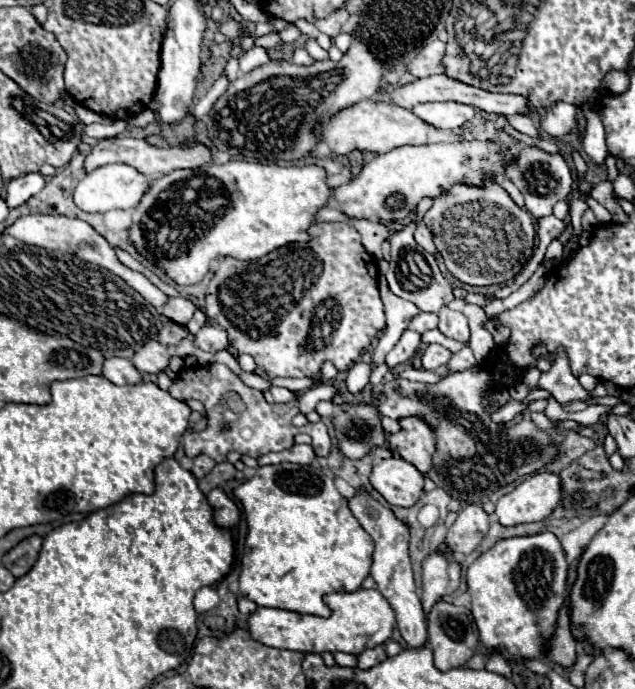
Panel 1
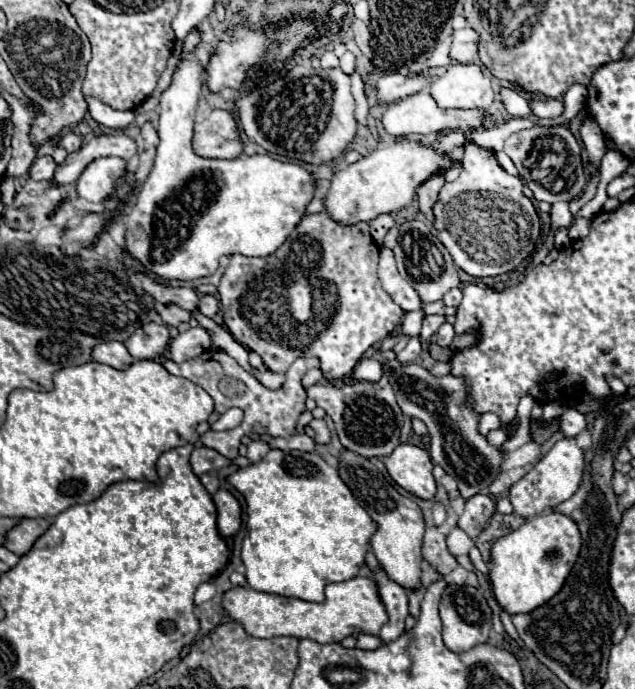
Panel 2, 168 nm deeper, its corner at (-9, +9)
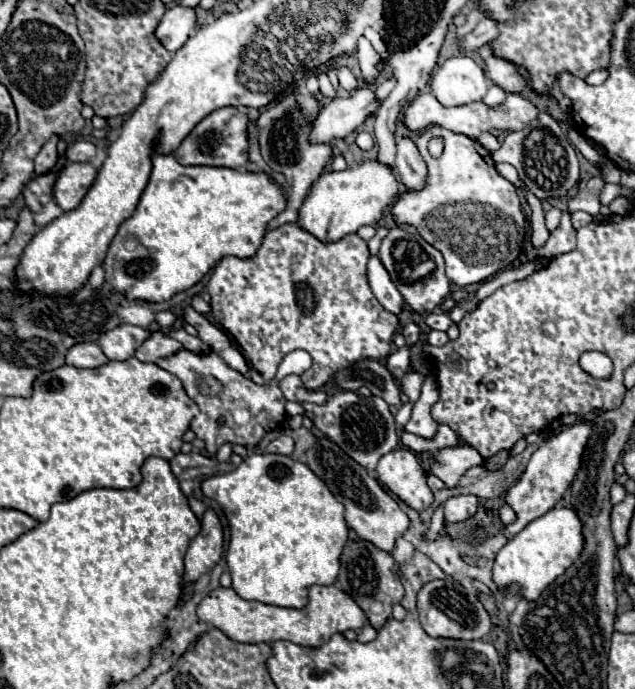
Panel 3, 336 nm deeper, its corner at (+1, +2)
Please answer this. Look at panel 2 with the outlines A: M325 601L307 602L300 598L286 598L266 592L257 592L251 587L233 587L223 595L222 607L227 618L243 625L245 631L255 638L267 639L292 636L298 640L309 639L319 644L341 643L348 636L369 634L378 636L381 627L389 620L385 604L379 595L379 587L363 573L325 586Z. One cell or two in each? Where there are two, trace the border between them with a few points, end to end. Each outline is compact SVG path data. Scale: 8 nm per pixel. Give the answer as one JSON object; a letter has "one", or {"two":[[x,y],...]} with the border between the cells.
{"A":"one"}

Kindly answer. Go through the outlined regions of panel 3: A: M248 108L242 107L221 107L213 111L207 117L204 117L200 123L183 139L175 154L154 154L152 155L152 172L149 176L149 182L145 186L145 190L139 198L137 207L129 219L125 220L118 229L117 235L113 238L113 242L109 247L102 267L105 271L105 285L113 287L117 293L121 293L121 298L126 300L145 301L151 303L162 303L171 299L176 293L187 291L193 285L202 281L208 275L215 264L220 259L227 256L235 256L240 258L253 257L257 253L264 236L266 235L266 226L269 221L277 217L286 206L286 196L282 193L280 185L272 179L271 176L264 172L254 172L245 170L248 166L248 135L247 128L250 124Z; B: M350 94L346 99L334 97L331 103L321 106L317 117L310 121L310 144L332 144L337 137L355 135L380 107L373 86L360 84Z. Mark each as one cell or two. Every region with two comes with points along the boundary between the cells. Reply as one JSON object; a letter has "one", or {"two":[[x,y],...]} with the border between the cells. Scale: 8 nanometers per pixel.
{"A":{"two":[[175,154],[175,158],[184,165],[209,165],[244,170]]},"B":"one"}

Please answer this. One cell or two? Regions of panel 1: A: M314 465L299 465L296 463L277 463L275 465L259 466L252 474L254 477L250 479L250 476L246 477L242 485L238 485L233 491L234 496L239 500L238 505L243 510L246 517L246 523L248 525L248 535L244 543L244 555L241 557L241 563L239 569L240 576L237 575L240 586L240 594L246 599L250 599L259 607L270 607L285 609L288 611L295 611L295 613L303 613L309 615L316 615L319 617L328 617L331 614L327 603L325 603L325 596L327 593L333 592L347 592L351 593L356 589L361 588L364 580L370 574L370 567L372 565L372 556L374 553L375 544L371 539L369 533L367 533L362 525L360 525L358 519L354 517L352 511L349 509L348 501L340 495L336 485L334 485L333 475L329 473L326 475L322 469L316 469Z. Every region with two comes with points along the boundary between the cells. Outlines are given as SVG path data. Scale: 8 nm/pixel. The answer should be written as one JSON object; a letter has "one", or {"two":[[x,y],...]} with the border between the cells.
{"A":"one"}

